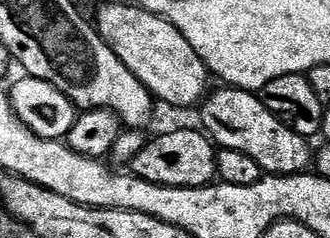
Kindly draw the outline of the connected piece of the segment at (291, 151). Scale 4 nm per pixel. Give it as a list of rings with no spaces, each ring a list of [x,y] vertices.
[[[229,85],[218,91],[207,94],[201,104],[201,130],[212,137],[213,142],[221,149],[236,149],[248,153],[256,165],[262,167],[267,175],[301,175],[312,163],[311,140],[305,135],[298,135],[288,125],[284,125],[267,109],[261,98],[252,91],[240,91]]]

